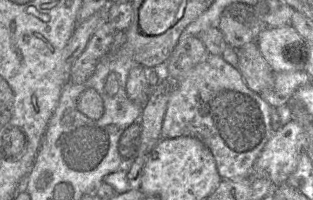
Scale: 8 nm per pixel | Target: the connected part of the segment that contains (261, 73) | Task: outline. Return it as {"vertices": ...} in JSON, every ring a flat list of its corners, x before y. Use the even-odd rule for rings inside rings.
{"vertices":[[250,42,236,49,238,67,247,86,261,94,274,84,274,72,260,53,256,42]]}

